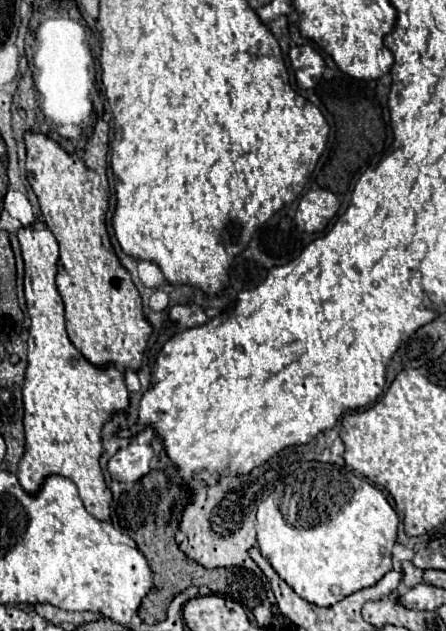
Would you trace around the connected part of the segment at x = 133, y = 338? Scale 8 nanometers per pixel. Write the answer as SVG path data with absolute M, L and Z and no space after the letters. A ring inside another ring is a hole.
M97 121L87 147L73 155L41 133L27 133L25 145L27 181L39 199L43 219L61 251L57 287L65 303L69 339L91 365L129 367L137 373L143 365L143 353L153 327L145 319L141 295L129 271L115 255L107 233L105 217L111 197L107 181L109 125Z

